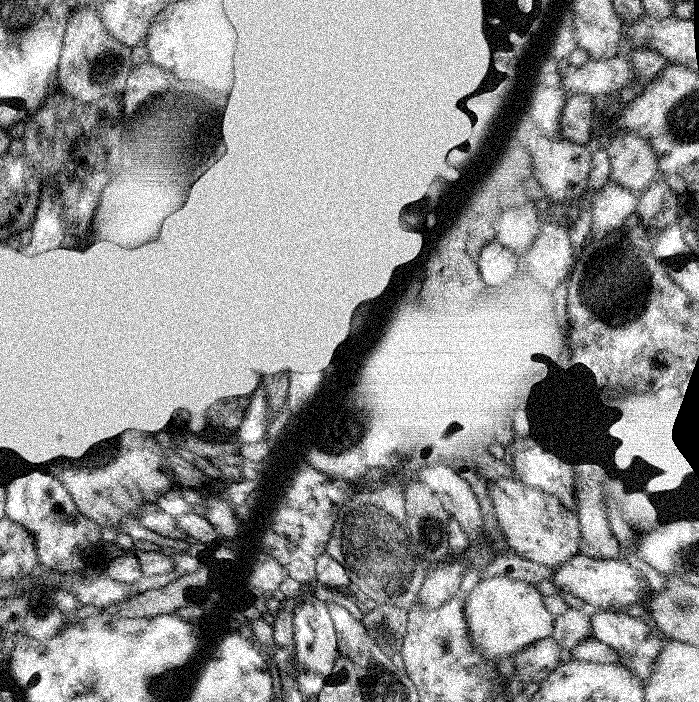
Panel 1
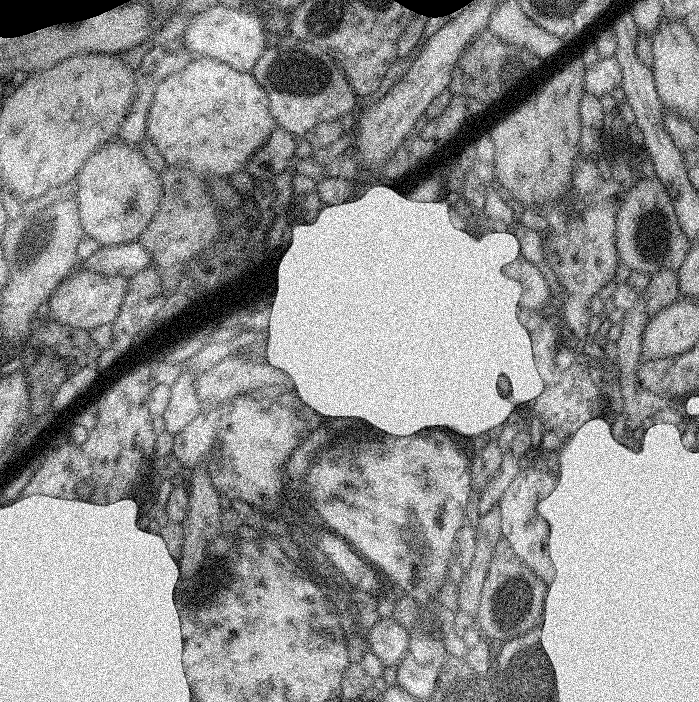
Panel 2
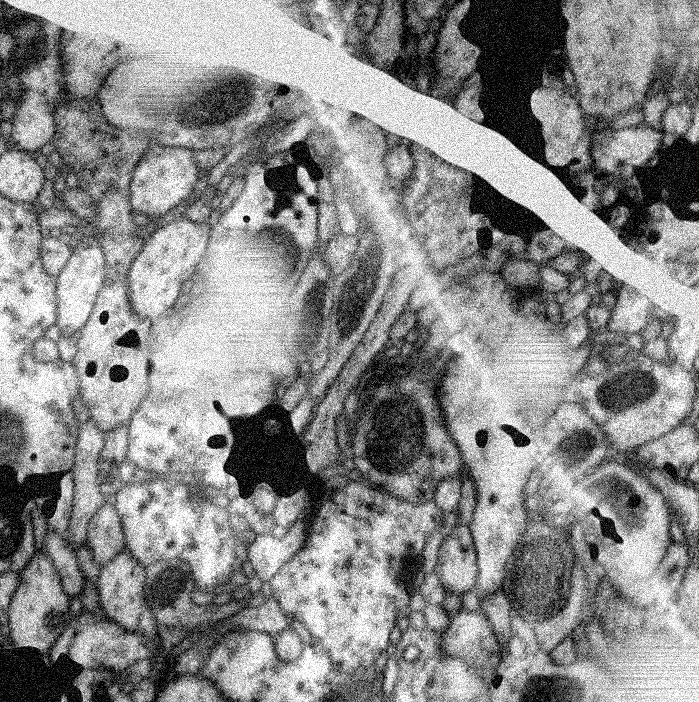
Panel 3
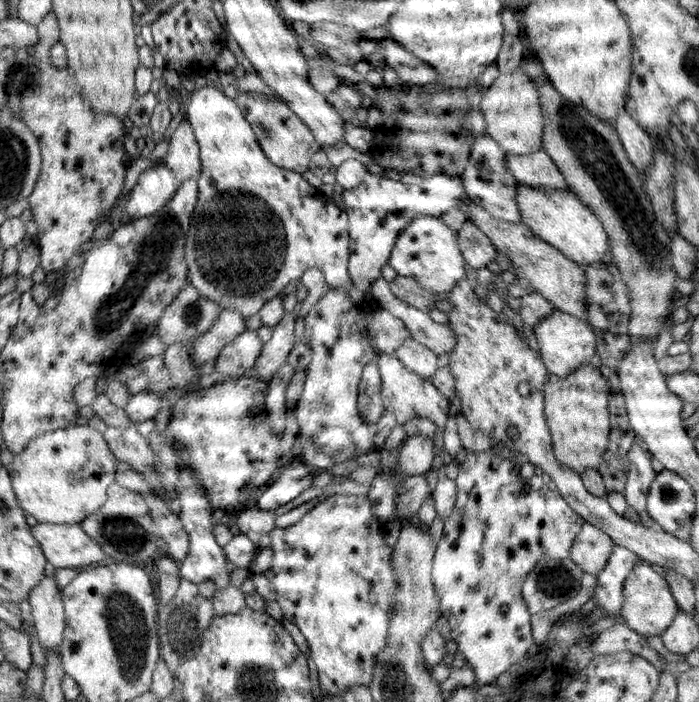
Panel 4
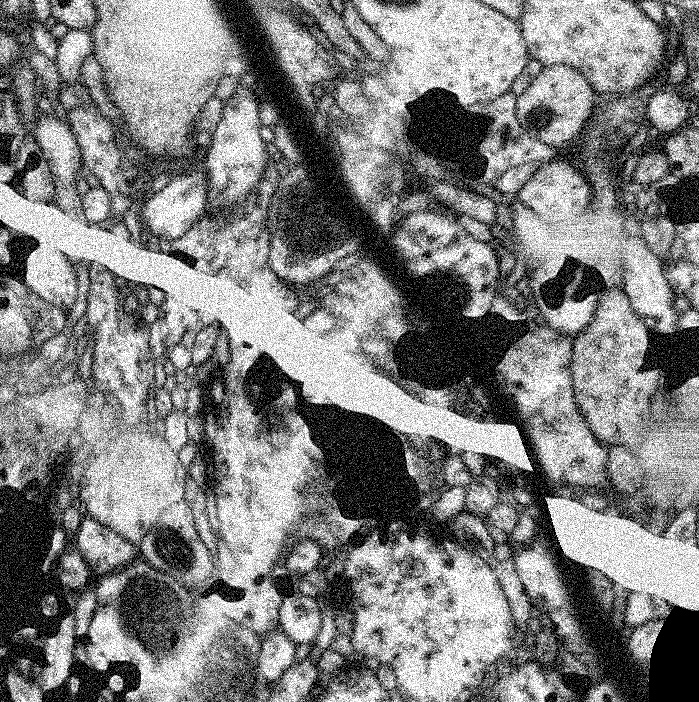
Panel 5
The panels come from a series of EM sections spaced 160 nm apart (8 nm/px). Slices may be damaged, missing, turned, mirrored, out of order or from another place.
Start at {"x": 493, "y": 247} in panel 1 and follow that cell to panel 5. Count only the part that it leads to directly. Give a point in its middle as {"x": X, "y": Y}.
{"x": 171, "y": 213}

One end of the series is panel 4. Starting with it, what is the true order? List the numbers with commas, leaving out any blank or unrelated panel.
4, 2, 5, 3, 1

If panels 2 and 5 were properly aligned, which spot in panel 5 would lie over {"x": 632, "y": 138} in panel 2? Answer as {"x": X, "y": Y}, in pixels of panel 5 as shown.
{"x": 40, "y": 67}

